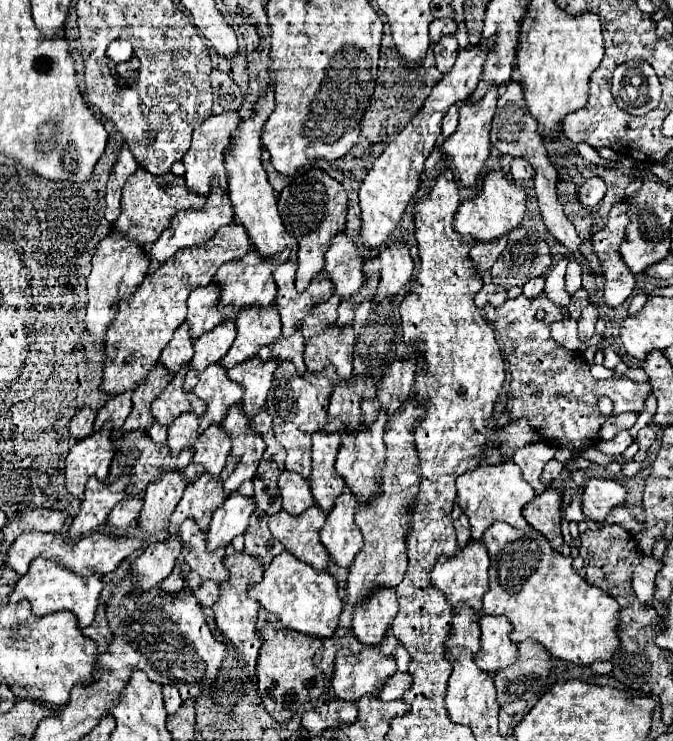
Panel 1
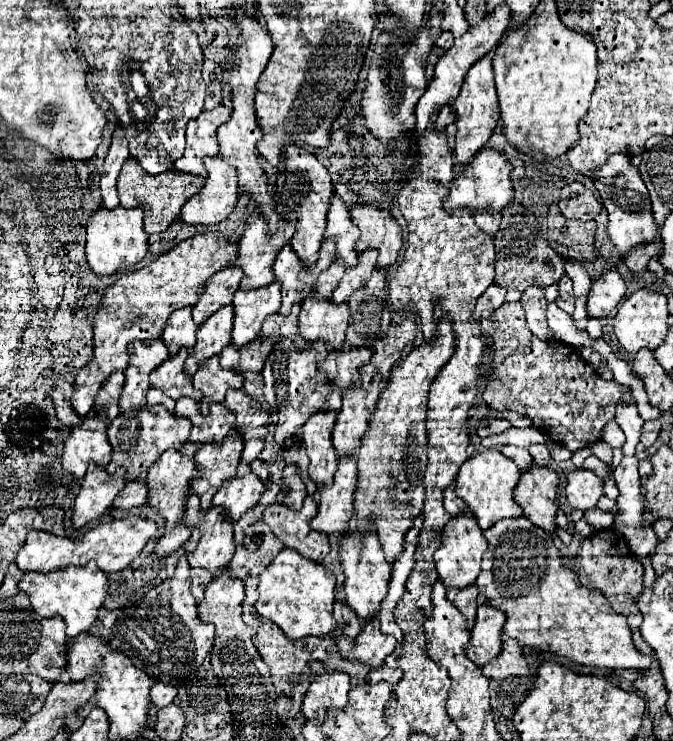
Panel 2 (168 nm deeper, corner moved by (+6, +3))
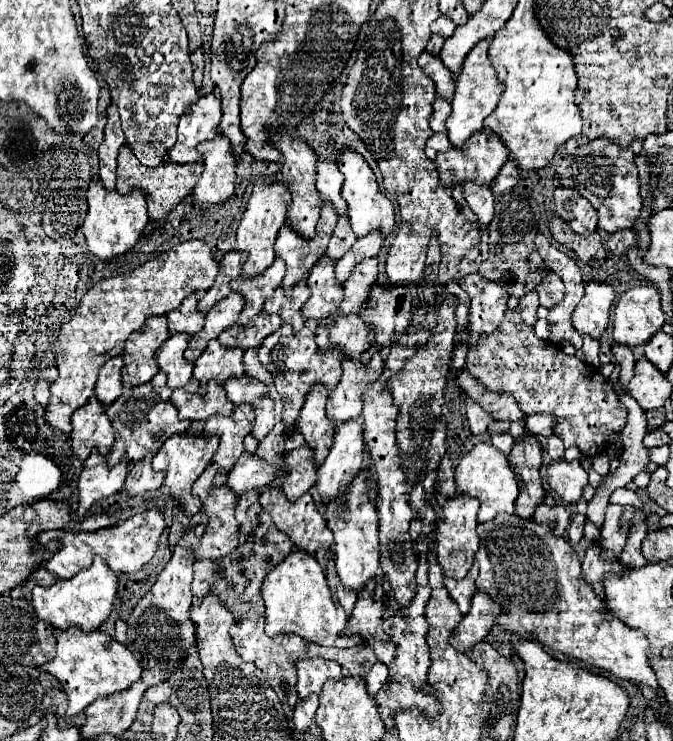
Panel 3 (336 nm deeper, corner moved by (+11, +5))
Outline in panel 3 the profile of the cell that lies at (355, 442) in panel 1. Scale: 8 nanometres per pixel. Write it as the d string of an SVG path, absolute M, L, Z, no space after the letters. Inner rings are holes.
M378 351L362 364L360 360L342 358L342 378L336 388L328 392L326 412L336 422L348 422L362 414L362 392L372 384L382 372L384 360Z

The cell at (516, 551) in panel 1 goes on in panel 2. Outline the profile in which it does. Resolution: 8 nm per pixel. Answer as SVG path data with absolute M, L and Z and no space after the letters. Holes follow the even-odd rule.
M513 518L513 520L499 520L499 522L495 522L489 530L483 532L483 536L485 536L485 540L489 542L489 548L487 548L487 552L483 554L481 574L479 574L479 578L477 578L477 586L479 586L479 604L487 604L487 606L493 606L493 608L505 612L507 622L505 622L505 626L503 626L503 632L505 632L507 636L519 640L521 646L539 648L539 650L543 650L543 652L551 652L551 654L563 656L563 658L567 658L567 660L571 660L571 662L575 662L575 664L583 664L583 666L595 666L595 668L633 668L633 670L649 668L651 658L639 654L637 648L633 646L631 630L629 630L629 626L627 626L627 618L625 618L623 614L617 614L617 612L611 608L611 604L607 602L607 598L605 598L599 590L595 592L595 590L585 588L585 586L579 582L577 574L575 574L573 570L567 570L567 568L561 564L561 558L559 558L559 552L557 552L553 540L551 540L541 528L533 526L527 518Z

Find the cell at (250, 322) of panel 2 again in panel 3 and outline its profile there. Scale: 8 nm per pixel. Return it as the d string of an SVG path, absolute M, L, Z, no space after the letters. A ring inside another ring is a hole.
M276 258L272 265L265 270L261 275L254 278L248 278L246 276L240 276L236 280L232 280L232 290L242 294L246 298L246 304L244 304L244 310L240 312L240 318L238 322L242 326L246 326L256 314L262 312L264 308L264 300L268 296L272 296L272 292L276 290L282 284L282 278L284 278L284 260Z

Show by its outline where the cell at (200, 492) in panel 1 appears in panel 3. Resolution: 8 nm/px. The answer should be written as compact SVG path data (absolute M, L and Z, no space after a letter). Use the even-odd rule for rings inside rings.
M248 404L236 406L230 416L210 416L206 420L204 432L212 432L220 436L220 446L214 454L214 462L220 466L214 486L222 486L228 472L244 452L244 438L252 432L254 424L254 408Z

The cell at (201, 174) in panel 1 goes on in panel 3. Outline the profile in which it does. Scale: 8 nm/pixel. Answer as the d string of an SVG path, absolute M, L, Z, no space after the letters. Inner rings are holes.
M204 94L196 104L190 104L184 116L180 116L178 140L168 150L170 160L178 164L200 160L196 146L202 140L212 140L216 136L220 118L222 118L220 98L216 98L214 94Z

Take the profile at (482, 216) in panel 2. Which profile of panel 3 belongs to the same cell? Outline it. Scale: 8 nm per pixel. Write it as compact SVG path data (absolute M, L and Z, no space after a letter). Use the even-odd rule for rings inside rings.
M464 184L464 198L482 224L488 224L492 220L494 200L490 188L480 188L478 184Z

